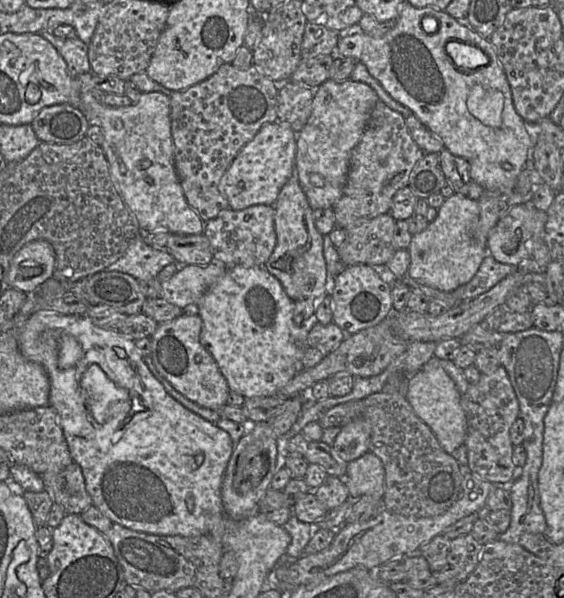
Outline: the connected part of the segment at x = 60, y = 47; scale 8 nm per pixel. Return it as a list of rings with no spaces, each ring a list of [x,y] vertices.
[[[43,31],[40,34],[49,41],[63,57],[70,76],[77,77],[80,74],[91,72],[88,59],[88,46],[78,37],[61,39],[55,37],[52,32],[49,31]]]

